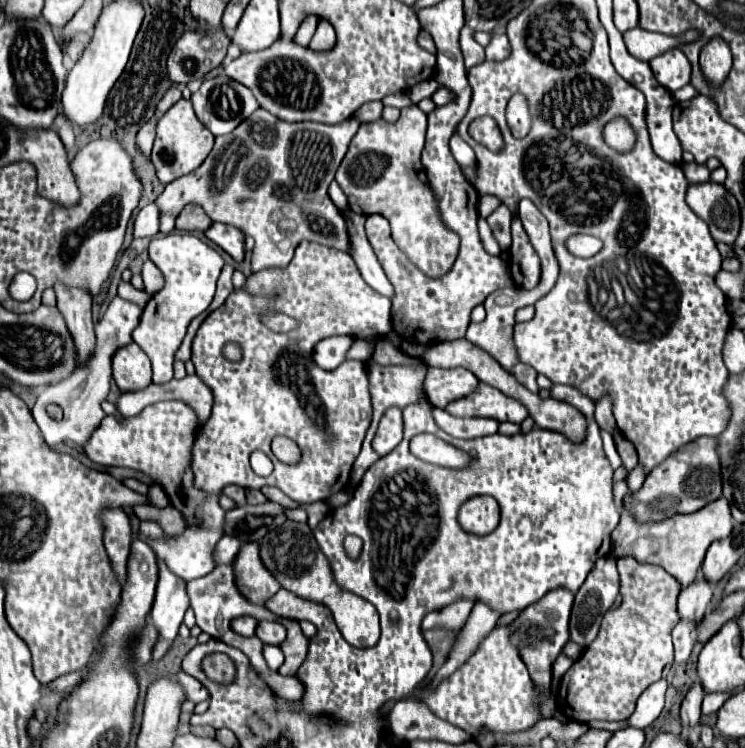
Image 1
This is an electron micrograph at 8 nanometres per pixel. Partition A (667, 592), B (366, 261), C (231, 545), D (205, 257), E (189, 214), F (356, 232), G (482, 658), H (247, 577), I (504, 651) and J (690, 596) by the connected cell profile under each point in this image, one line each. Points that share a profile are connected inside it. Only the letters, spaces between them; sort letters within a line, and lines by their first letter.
A
B F
C
D
E
G I
H
J

